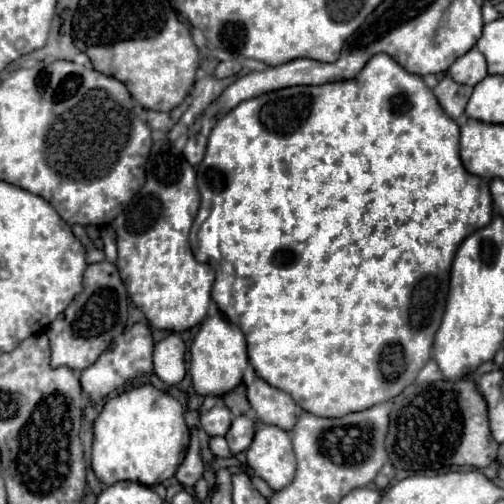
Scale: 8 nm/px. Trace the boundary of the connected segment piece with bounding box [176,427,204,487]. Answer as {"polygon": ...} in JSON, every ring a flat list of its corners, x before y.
{"polygon":[[192,427,190,431,190,447,188,447,188,453,186,453,186,459,182,461,182,465,178,467,176,471,176,479,184,485,184,487,194,487,196,481,204,475,204,463,198,455,200,451,200,445,198,445,198,429]]}

